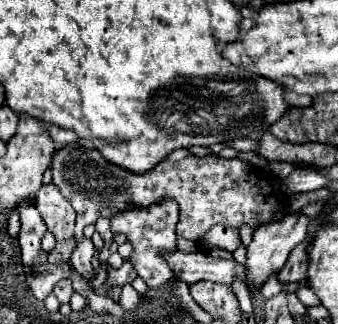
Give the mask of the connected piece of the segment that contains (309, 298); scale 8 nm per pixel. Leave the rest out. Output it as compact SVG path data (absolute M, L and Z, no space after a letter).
M301 288L299 292L297 292L297 298L309 308L309 306L319 306L321 304L321 300L315 296L315 292L313 290L309 290L309 288Z

